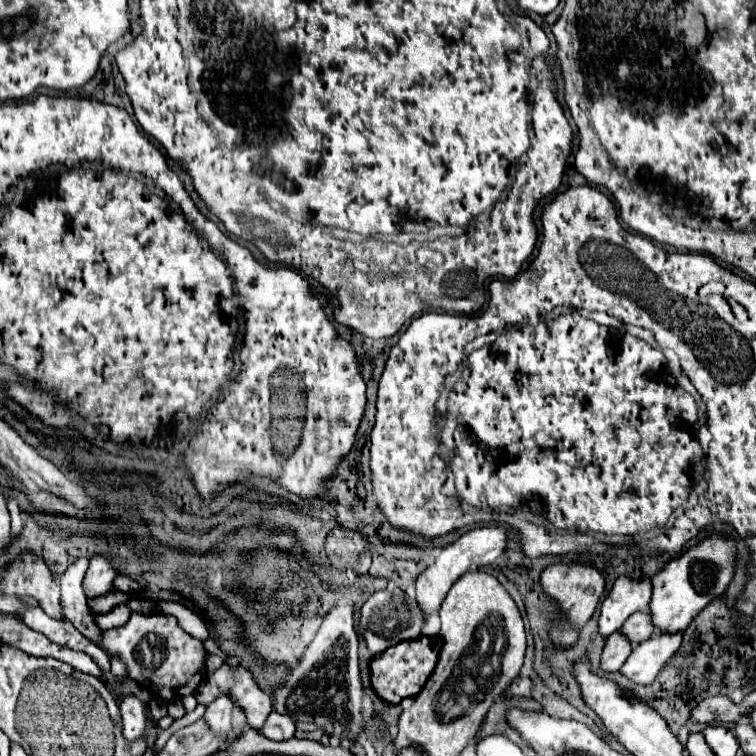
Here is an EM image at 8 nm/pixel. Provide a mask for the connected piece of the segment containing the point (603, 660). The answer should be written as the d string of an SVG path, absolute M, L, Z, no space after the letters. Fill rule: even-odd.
M616 631L612 637L606 639L606 645L600 657L600 669L606 673L618 671L620 665L624 665L624 661L628 659L630 651L632 651L632 645L628 645L628 641L624 641L624 637L620 637L620 633Z

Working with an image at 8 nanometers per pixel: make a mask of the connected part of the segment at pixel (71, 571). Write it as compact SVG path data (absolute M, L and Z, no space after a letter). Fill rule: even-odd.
M82 559L68 567L68 571L60 577L60 591L62 591L62 611L64 619L68 619L84 637L88 637L94 643L100 643L98 635L100 629L94 623L92 611L86 605L86 595L82 591L82 579L88 567L88 559Z

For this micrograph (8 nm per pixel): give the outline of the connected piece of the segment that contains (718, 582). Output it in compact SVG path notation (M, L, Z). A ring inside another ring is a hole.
M712 535L700 545L688 549L680 557L672 559L660 573L652 577L650 619L660 633L684 631L692 619L718 595L722 595L734 575L736 547L732 539Z

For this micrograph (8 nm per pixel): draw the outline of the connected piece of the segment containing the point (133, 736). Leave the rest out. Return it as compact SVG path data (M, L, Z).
M128 695L120 701L120 713L122 713L122 733L126 741L136 741L136 739L144 739L146 737L146 727L150 721L150 713L146 709L146 705L134 697Z

